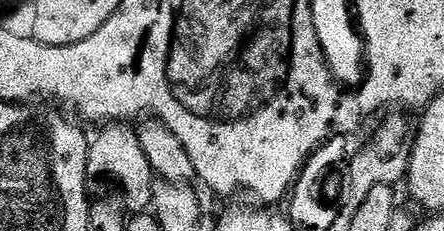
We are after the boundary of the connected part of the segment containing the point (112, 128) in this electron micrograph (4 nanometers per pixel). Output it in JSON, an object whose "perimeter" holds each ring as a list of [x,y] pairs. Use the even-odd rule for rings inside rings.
{"perimeter":[[[110,122],[98,132],[101,133],[92,137],[89,146],[85,175],[88,191],[97,198],[116,198],[130,213],[148,213],[153,202],[155,177],[147,154],[143,154],[143,146],[139,146],[136,131],[128,123]]]}

